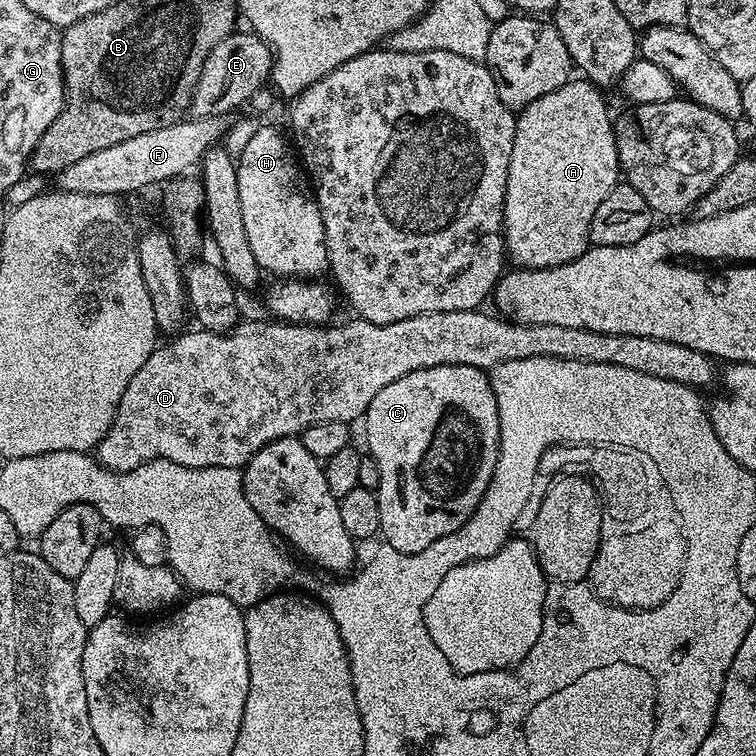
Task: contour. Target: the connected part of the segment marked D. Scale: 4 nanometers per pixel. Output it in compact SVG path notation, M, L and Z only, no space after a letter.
M471 308L470 310L432 312L428 316L415 316L414 318L406 318L402 322L390 322L389 324L371 324L359 318L352 318L349 324L333 323L331 326L277 322L272 318L268 318L268 321L245 319L237 324L231 332L223 334L207 330L195 330L196 332L181 331L175 338L169 339L172 340L169 344L161 343L157 346L150 354L150 358L146 358L146 362L142 362L138 374L134 374L134 378L130 378L130 382L126 386L126 394L122 394L122 402L118 402L118 410L114 414L114 422L110 426L110 430L106 430L106 434L102 438L99 448L95 449L94 455L105 468L115 472L129 472L151 460L169 460L170 462L178 462L182 466L190 466L191 468L243 469L248 460L254 458L254 454L258 454L258 450L262 450L262 446L287 436L299 437L300 433L305 432L311 424L342 422L343 424L351 425L353 423L352 420L359 421L364 413L367 412L370 402L374 402L378 390L383 390L384 387L390 386L390 382L398 382L398 378L402 378L414 370L422 370L430 366L454 366L455 364L461 364L462 366L474 366L475 368L491 370L502 362L510 362L518 358L549 356L550 358L562 358L563 360L577 360L587 364L624 366L627 369L639 370L644 374L651 374L658 378L666 378L667 381L678 382L697 390L702 390L704 386L710 385L714 378L711 357L689 347L679 346L678 343L666 342L664 339L648 338L646 335L602 334L594 330L578 330L578 326L518 324L505 322L499 315L491 315L487 316L484 310Z

